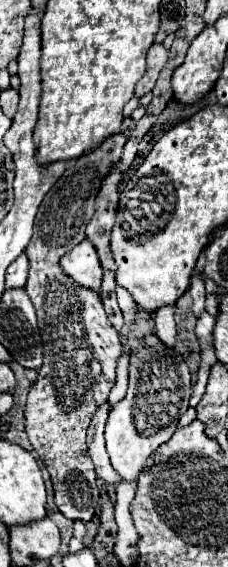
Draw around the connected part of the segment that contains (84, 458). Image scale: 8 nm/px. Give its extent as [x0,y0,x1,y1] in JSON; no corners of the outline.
[24,134,124,522]

